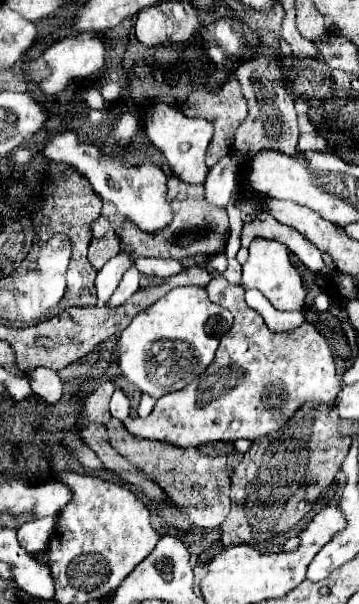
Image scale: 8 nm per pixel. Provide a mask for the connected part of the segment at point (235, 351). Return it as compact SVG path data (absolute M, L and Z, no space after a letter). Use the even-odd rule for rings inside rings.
M225 277L213 279L207 285L207 293L213 303L233 313L233 325L221 337L213 365L207 369L207 375L219 371L225 387L217 391L213 389L215 383L209 379L207 395L211 391L217 397L203 403L199 399L199 395L205 395L203 375L185 389L161 397L149 417L127 417L125 427L129 433L179 447L197 447L209 441L237 441L241 437L253 441L283 427L303 403L319 401L331 405L337 399L343 383L337 373L333 351L327 339L311 323L303 323L295 331L273 333L261 315L245 303L245 289L229 283ZM269 399L275 399L275 403L267 407Z

